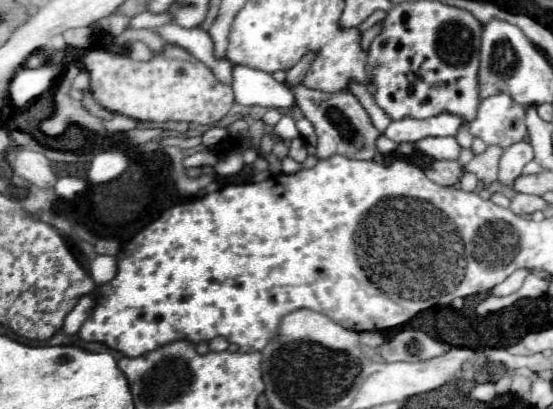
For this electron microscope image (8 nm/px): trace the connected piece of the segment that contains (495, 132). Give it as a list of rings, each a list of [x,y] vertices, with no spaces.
[[[496,94],[482,100],[476,120],[468,124],[472,136],[482,138],[486,144],[502,144],[508,148],[526,134],[524,106],[514,102],[508,94]]]

